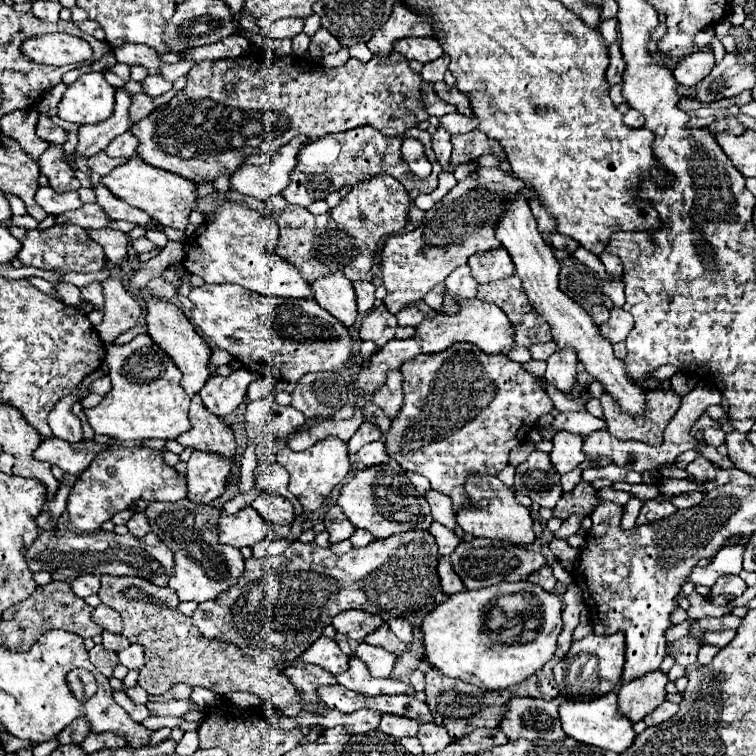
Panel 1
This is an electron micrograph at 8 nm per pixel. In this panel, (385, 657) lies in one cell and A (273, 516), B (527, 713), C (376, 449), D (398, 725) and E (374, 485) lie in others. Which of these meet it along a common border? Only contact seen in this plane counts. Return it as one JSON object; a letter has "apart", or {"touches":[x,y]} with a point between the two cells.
{"A":"apart","B":"apart","C":"apart","D":"apart","E":"apart"}

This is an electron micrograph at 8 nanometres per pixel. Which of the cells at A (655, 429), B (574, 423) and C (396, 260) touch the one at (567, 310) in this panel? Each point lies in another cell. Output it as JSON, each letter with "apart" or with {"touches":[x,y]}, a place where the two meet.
{"A":{"touches":[624,411]},"B":"apart","C":{"touches":[499,219]}}

